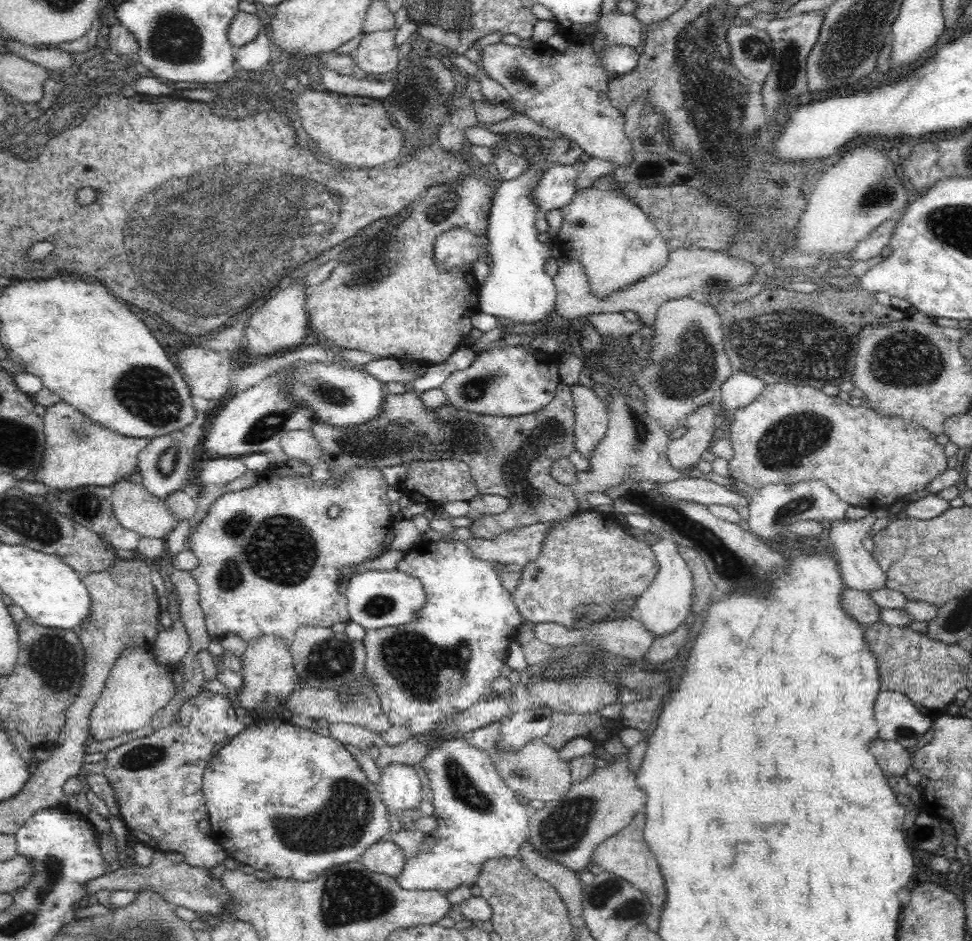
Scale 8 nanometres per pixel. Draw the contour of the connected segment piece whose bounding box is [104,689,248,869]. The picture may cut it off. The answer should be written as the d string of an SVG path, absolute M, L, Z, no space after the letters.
M202 689L180 705L176 720L166 728L157 729L143 738L126 741L105 752L107 766L104 774L114 790L119 808L118 816L134 840L155 851L180 852L185 862L196 868L211 869L223 864L228 857L223 846L200 831L198 822L209 818L203 795L203 777L212 750L218 742L230 740L241 733L248 724L241 718L239 711L234 709L225 695Z

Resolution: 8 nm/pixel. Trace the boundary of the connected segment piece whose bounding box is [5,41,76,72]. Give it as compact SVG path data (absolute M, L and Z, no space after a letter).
M17 41L8 42L5 46L9 52L13 55L19 56L33 62L36 65L42 66L50 70L66 70L66 68L72 68L72 62L76 59L76 56L70 52L62 52L65 50L61 47L46 48L38 46L22 45Z

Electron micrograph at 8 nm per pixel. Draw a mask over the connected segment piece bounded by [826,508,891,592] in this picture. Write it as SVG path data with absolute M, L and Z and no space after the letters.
M888 508L876 510L861 520L846 521L846 518L842 518L830 521L831 526L826 527L826 532L827 530L830 532L828 536L830 543L834 546L836 553L838 553L838 562L840 563L840 568L842 568L841 579L846 583L847 588L864 592L864 590L876 590L884 587L886 575L873 560L871 553L862 545L862 540L867 537L866 532L871 531L877 520L888 517L890 514Z

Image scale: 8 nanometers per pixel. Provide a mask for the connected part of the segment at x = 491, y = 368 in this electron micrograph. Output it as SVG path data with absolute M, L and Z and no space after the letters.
M518 347L492 349L482 352L463 370L451 374L441 386L447 402L490 416L518 416L536 412L554 400L561 382L559 362L561 353L541 353L535 349Z

